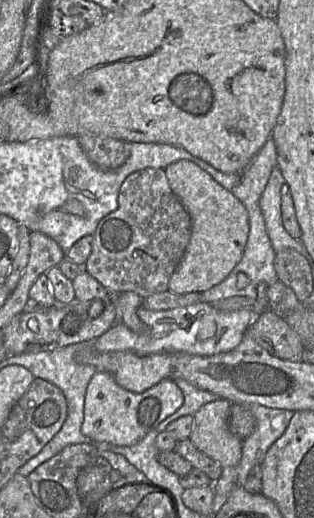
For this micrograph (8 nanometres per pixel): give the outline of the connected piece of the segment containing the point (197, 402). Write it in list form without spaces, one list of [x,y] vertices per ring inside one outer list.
[[[182,378],[172,379],[181,389],[184,402],[182,406],[173,414],[165,418],[156,428],[160,434],[165,431],[168,425],[185,415],[194,415],[204,404],[218,400],[220,397],[207,390],[200,389]]]

